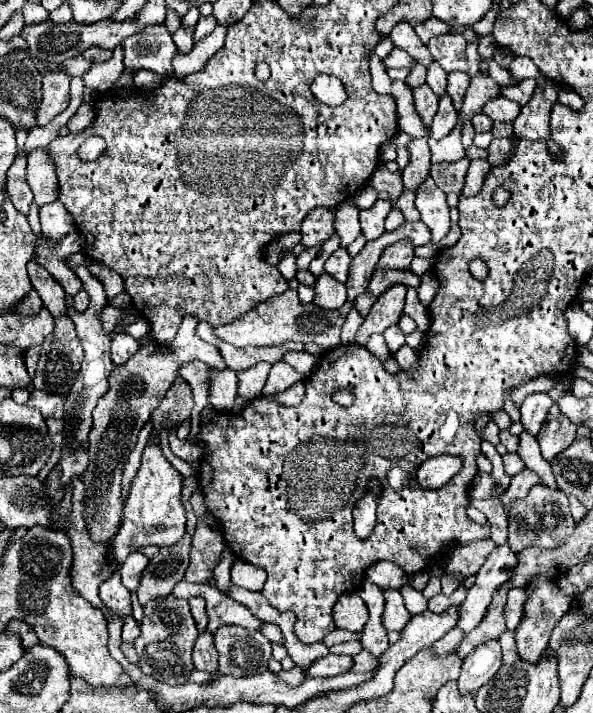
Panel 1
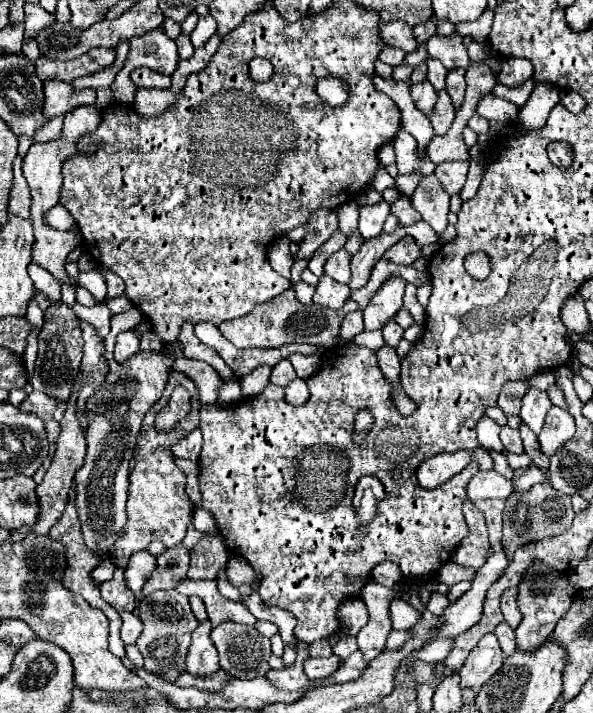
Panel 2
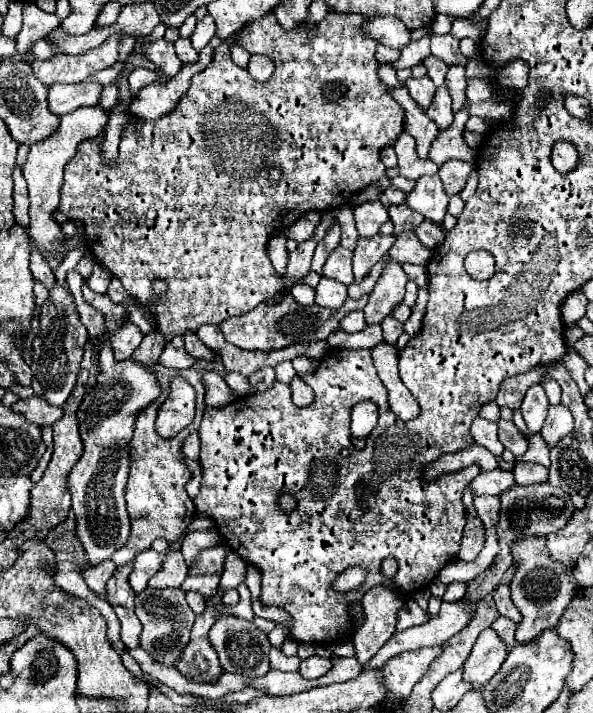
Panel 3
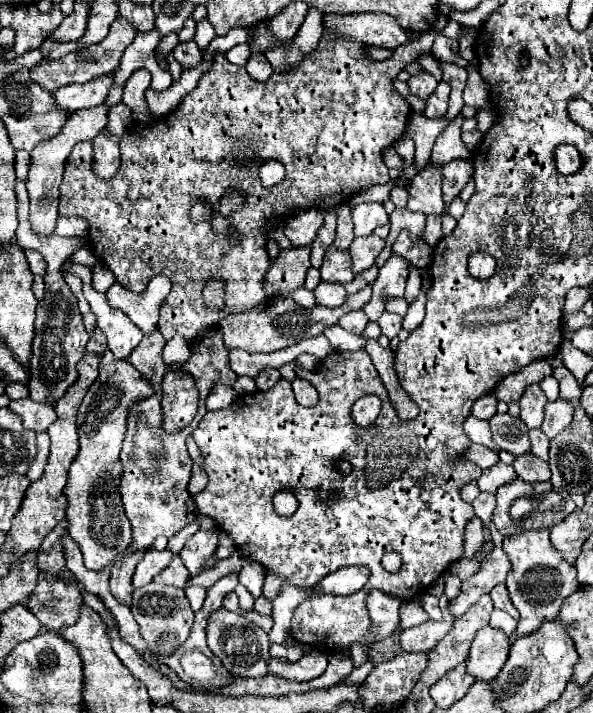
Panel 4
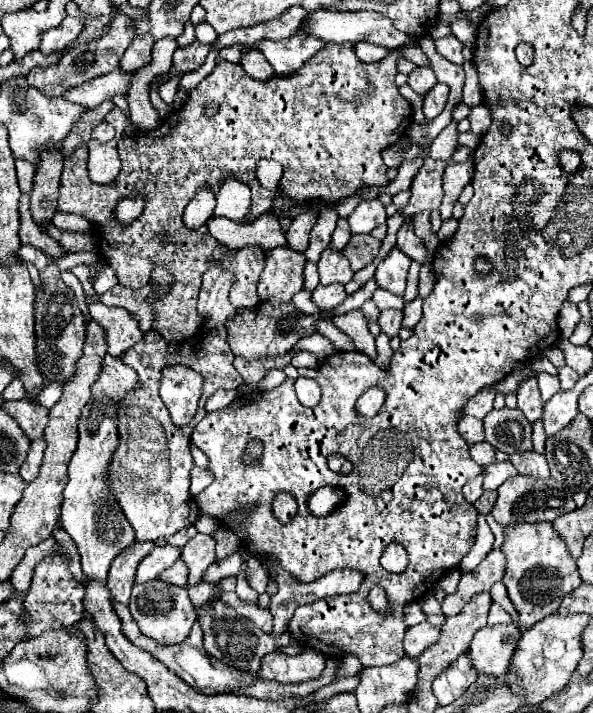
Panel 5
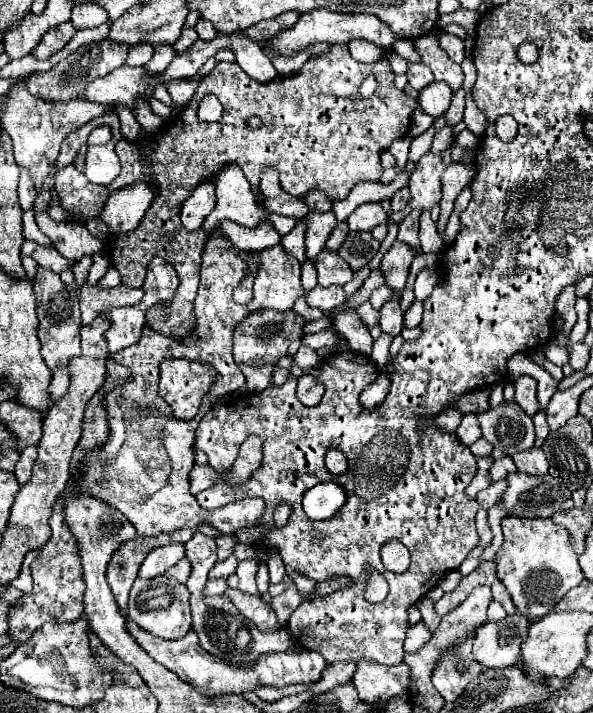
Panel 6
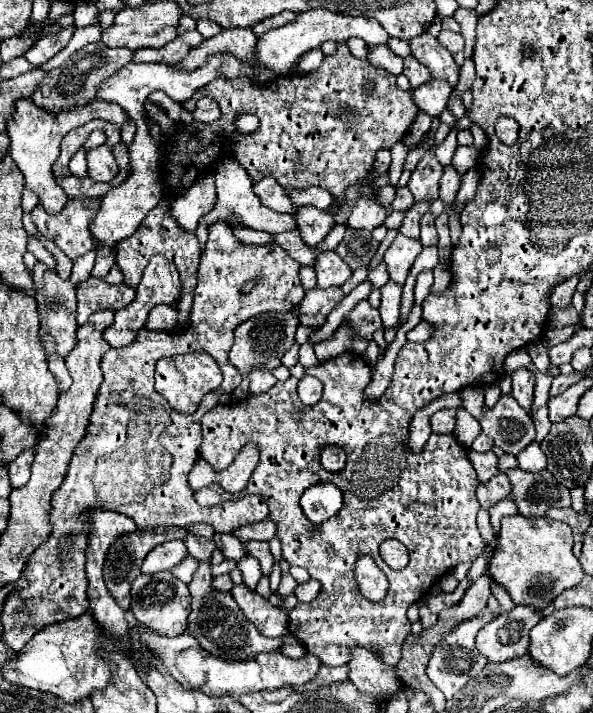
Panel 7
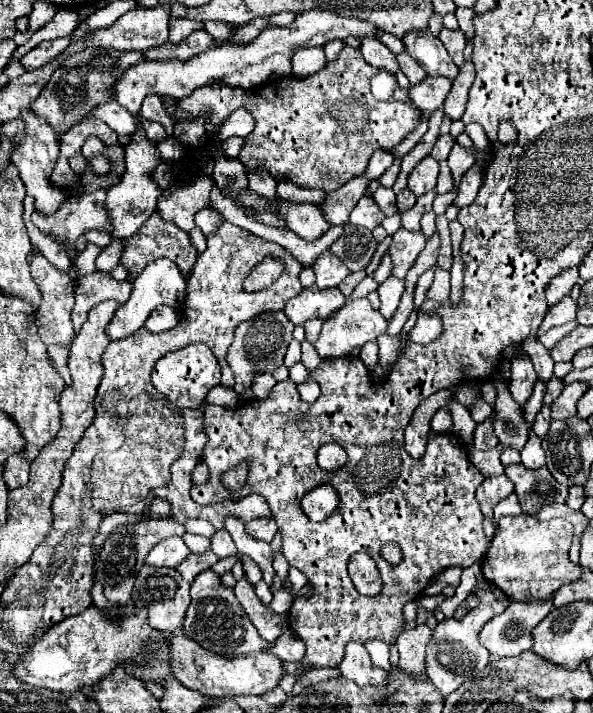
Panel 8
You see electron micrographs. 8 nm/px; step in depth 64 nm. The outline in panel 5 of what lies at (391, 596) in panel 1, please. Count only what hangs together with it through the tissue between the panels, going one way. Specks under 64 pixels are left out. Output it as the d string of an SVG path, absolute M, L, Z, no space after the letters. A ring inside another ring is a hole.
M412 602L412 604L408 604L408 606L406 606L406 612L404 612L404 616L406 616L406 624L408 624L408 626L420 624L420 622L426 618L426 616L424 616L424 612L420 610L418 602Z

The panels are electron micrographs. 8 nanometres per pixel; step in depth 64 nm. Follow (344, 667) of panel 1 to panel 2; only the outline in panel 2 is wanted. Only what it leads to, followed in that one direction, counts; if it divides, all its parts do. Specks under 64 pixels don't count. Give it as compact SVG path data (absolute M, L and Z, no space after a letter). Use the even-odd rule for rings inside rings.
M330 656L330 658L308 658L306 662L304 662L304 672L306 672L306 676L310 678L310 680L316 680L316 678L326 678L326 676L330 676L336 668L338 668L338 664L340 664L342 660L338 658L338 656Z

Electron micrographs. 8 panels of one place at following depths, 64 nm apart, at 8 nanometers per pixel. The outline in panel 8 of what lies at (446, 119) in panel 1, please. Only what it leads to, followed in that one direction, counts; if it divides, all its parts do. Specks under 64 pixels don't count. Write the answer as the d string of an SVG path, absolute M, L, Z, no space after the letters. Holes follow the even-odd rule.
M426 76L420 84L410 86L408 94L410 94L410 100L414 102L416 108L430 114L430 112L442 108L444 98L450 92L450 86L452 86L452 82L448 78L440 78L440 76L430 78L430 76Z

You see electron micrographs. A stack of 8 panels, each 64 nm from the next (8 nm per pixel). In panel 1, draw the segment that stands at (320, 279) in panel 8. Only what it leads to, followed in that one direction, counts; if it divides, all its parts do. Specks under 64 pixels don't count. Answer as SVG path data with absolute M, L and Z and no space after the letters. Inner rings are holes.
M338 248L326 262L326 272L334 276L338 282L346 282L348 278L348 266L350 266L350 254L346 248Z

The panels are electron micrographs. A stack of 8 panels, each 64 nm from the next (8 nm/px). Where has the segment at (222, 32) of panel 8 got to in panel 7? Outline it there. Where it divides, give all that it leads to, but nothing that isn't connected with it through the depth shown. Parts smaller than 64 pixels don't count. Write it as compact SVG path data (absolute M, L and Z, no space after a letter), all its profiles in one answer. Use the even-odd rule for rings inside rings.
M198 20L198 28L196 28L204 38L212 38L212 36L216 36L216 34L220 34L222 30L220 30L220 26L216 24L216 22L212 22L212 20Z

